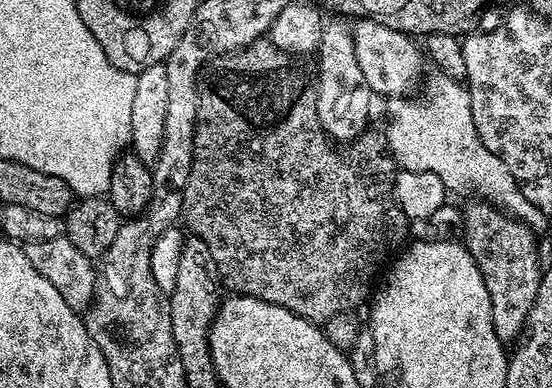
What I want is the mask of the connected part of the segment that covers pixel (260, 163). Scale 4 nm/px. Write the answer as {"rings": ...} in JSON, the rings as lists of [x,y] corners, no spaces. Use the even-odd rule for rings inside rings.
{"rings":[[[262,37],[253,43],[248,43],[246,47],[240,47],[237,51],[218,54],[202,67],[201,74],[197,77],[199,113],[195,121],[195,153],[191,161],[191,177],[187,177],[185,186],[183,223],[192,234],[207,244],[207,249],[211,249],[211,257],[215,257],[217,274],[230,292],[250,295],[271,305],[279,305],[299,317],[308,319],[311,323],[323,325],[328,319],[335,317],[335,313],[357,311],[360,303],[365,298],[366,300],[370,298],[383,268],[390,262],[394,252],[406,242],[410,234],[410,220],[406,219],[393,192],[393,182],[399,168],[393,162],[393,154],[389,151],[384,130],[367,129],[352,145],[340,147],[334,143],[326,135],[319,121],[317,72],[305,62],[304,58],[289,55],[283,49],[276,47],[272,39]]]}

